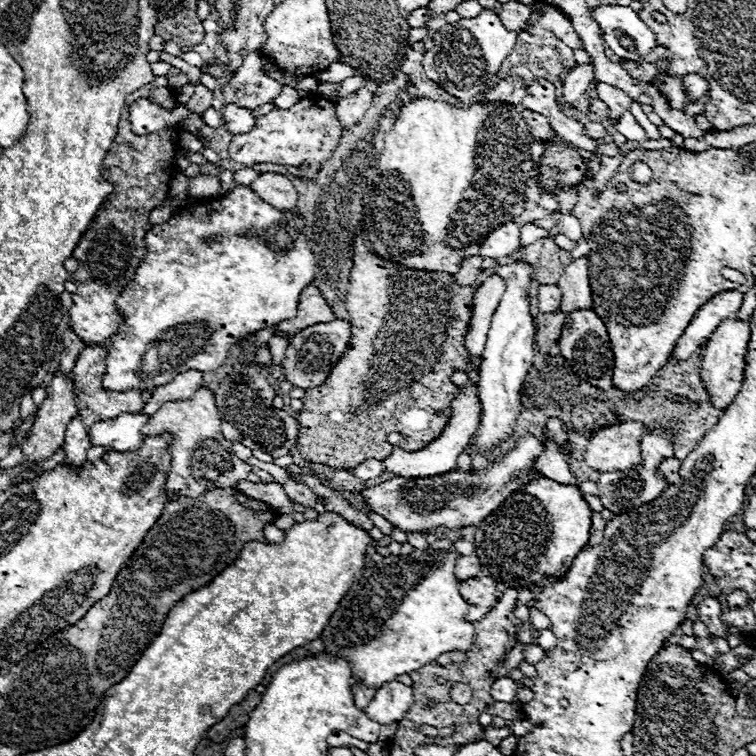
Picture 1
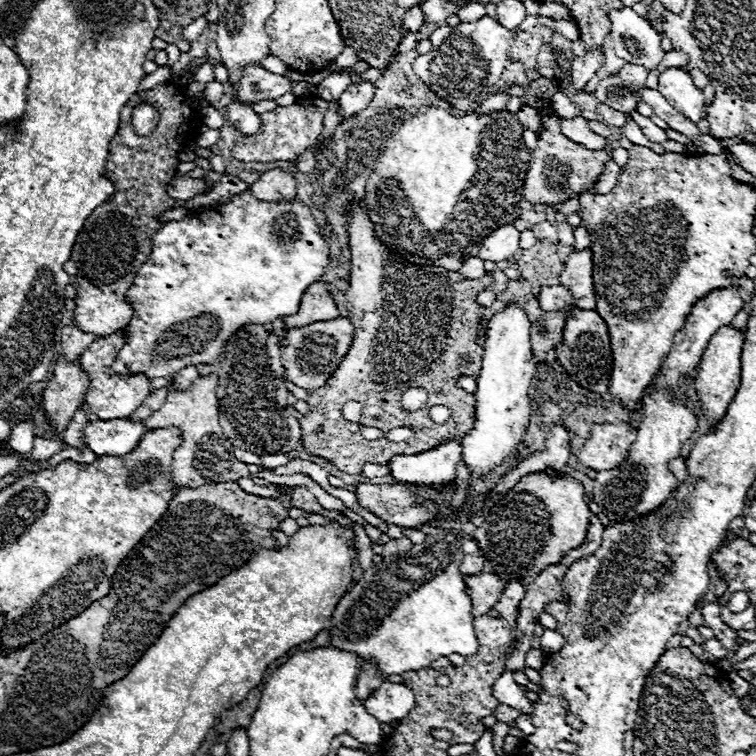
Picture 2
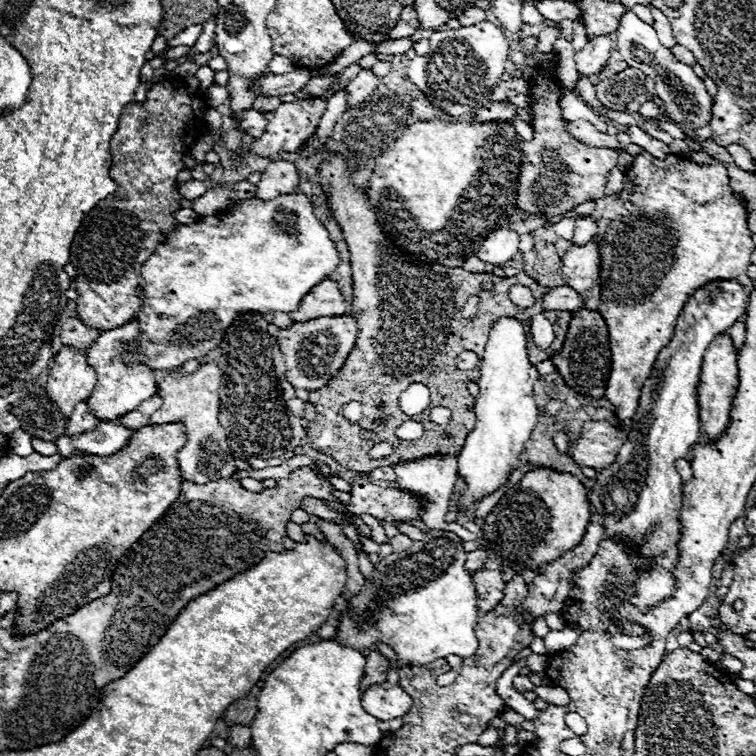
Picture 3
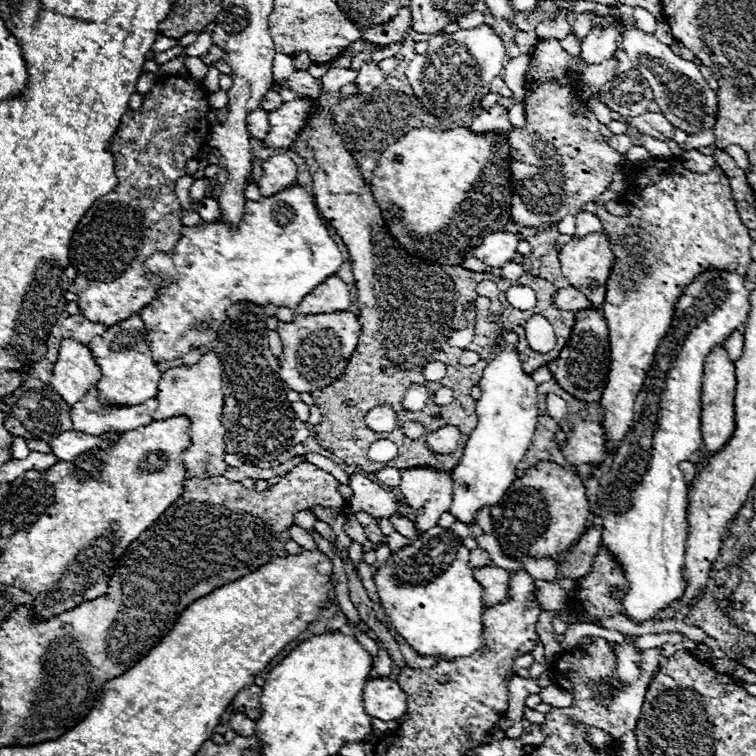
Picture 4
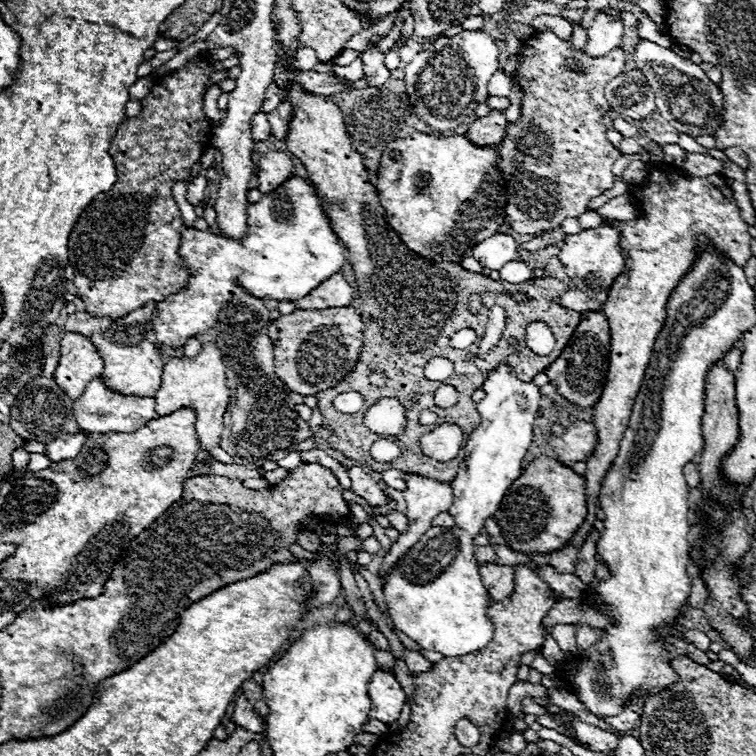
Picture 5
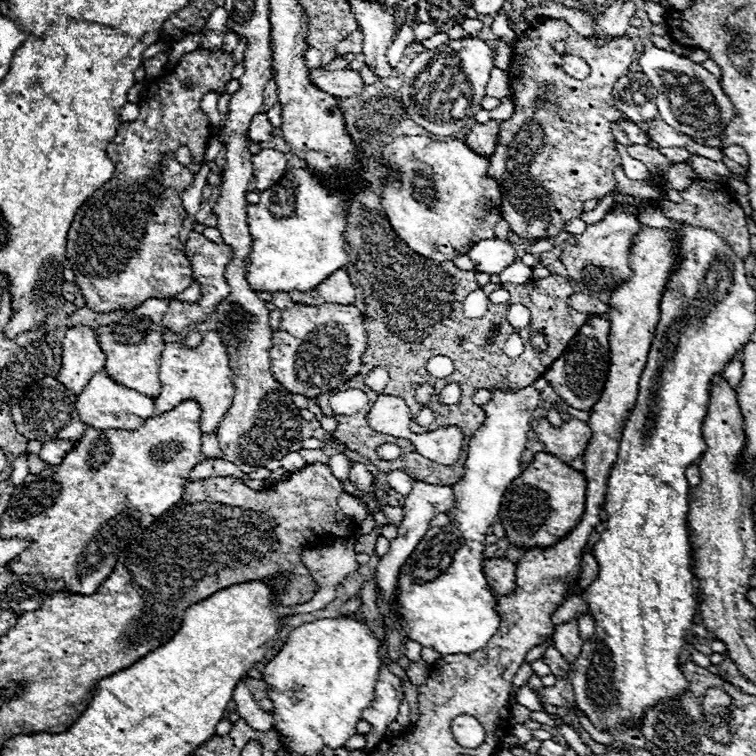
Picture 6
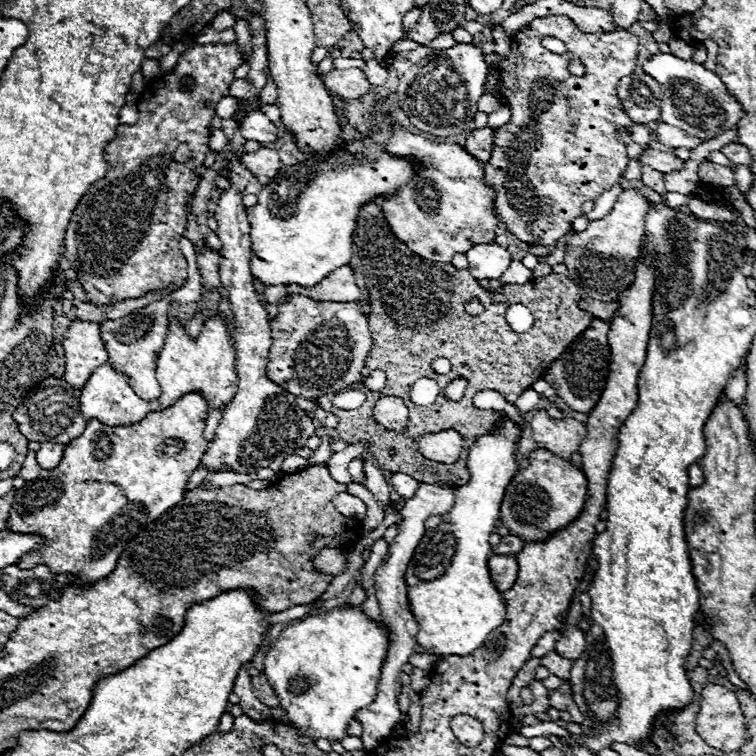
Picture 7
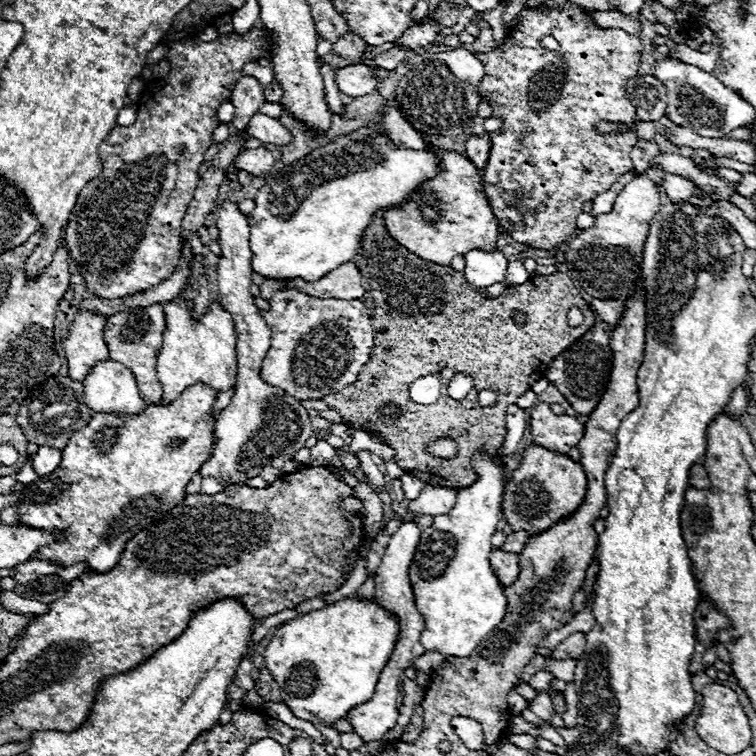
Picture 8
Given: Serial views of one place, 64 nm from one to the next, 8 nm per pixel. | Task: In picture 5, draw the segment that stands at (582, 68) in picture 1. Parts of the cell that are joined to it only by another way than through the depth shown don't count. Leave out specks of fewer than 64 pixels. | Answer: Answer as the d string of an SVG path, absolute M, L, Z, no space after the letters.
M612 10L616 16L600 12L590 30L588 30L588 40L586 40L586 52L588 56L604 56L606 52L614 50L624 36L624 22L618 18L622 10Z

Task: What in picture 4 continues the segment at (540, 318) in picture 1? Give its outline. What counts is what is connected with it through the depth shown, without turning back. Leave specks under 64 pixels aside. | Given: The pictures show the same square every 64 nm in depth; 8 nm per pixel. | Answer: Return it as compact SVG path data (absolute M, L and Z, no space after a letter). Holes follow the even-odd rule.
M318 104L318 108L310 116L310 124L298 132L296 142L292 144L292 152L304 158L304 162L310 168L312 182L314 182L314 196L320 214L330 222L330 226L340 234L342 242L346 244L350 252L350 264L354 272L354 282L356 282L356 308L358 308L358 318L362 322L362 336L358 344L358 352L350 358L350 364L346 372L330 386L318 390L312 394L316 406L320 408L322 422L314 426L314 436L320 442L322 448L330 450L338 458L342 458L346 464L354 464L362 468L364 472L378 472L386 466L390 468L434 468L442 472L450 472L458 466L458 460L464 454L464 442L468 440L468 434L476 428L478 416L476 416L476 402L470 396L470 388L478 386L482 372L492 356L494 350L494 340L492 334L496 332L496 326L504 326L506 332L518 332L518 352L522 352L522 370L534 374L540 366L546 366L550 360L556 360L560 350L566 346L566 340L572 332L574 326L574 312L566 312L554 306L552 298L554 292L558 292L558 286L544 278L534 278L530 274L522 276L520 280L506 280L492 276L488 272L470 272L462 266L440 266L436 262L428 262L416 256L410 256L400 242L390 234L390 230L384 226L382 210L378 208L372 188L364 182L358 164L354 156L346 150L342 136L338 134L338 126L334 122L334 114L328 106ZM482 280L492 280L498 290L500 290L500 302L504 306L504 316L498 324L490 320L490 298L480 296L476 292L476 286ZM510 286L528 286L536 292L536 306L532 310L516 310L508 300L506 300L506 288ZM474 302L476 304L476 338L468 350L474 350L480 354L478 368L464 368L460 364L460 348L452 348L448 344L448 336L452 332L458 332L466 328L468 320L464 316L466 304ZM540 314L544 316L552 326L558 336L556 348L548 354L538 354L526 344L524 336L524 324L530 316ZM432 360L442 360L448 366L448 374L440 382L428 382L422 374L424 366ZM412 384L422 384L430 392L430 400L426 402L422 412L406 412L402 408L402 396ZM442 386L448 386L456 394L456 402L450 406L438 406L434 404L434 392ZM352 398L358 400L356 410L350 410L344 400ZM378 404L392 404L398 414L400 414L400 424L404 422L418 422L424 426L426 434L422 434L418 440L406 438L404 434L376 434L364 424L364 416L370 408ZM432 416L442 416L442 420L436 420ZM440 426L458 426L462 440L456 448L454 454L448 456L436 456L428 450L426 446L426 436ZM388 438L398 446L398 456L390 462L372 462L368 458L368 448L372 442Z

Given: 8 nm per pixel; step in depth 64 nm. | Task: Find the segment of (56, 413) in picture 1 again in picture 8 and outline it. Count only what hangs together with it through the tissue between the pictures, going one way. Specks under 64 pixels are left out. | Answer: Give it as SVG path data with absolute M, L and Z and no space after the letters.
M90 310L76 312L76 318L70 324L68 338L64 340L70 378L84 380L98 360L108 358L108 346L104 342L104 326L106 316Z

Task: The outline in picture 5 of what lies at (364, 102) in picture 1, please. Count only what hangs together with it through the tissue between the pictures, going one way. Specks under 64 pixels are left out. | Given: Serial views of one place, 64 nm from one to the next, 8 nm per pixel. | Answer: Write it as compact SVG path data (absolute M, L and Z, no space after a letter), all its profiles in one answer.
M378 42L368 44L368 48L362 52L364 62L364 74L368 78L368 86L382 86L390 78L390 70L384 66L384 52L376 48Z

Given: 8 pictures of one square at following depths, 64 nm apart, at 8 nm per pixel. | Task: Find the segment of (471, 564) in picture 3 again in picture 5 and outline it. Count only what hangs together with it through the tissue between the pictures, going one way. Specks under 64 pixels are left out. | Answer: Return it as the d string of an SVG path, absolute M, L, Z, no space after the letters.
M478 546L476 558L478 558L478 564L494 562L494 560L496 560L496 548L494 548L494 546Z

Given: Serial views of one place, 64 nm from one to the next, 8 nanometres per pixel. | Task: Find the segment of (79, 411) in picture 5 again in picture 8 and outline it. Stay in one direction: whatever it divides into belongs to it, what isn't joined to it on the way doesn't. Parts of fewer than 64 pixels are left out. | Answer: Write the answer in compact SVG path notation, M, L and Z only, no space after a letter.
M110 358L98 362L84 378L84 402L94 412L138 414L146 406L132 372Z

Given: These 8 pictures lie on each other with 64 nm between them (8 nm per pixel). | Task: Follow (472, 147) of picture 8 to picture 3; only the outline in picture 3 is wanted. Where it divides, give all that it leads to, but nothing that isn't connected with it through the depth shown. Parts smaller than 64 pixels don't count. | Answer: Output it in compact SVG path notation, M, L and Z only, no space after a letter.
M486 102L474 116L474 120L478 120L478 124L486 124L492 120L498 122L512 122L516 112L516 106L508 104L508 102Z

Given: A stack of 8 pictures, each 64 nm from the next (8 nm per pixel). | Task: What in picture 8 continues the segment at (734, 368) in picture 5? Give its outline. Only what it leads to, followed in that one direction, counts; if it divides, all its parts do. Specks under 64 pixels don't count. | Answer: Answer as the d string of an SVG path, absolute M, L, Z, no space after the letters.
M738 388L738 390L734 390L732 400L730 400L726 412L730 416L736 416L738 418L738 416L744 414L744 408L746 408L746 392L744 392L744 388Z

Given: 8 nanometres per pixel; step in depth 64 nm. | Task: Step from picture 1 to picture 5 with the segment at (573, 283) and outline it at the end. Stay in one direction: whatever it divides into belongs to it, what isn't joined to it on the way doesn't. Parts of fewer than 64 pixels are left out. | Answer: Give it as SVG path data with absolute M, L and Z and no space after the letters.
M604 222L598 228L584 230L582 234L566 236L562 250L558 254L558 258L564 266L564 272L572 278L576 288L598 302L604 302L608 298L608 292L614 284L614 278L620 276L622 272L626 272L622 248L620 248L620 236L622 236L622 232L616 224Z

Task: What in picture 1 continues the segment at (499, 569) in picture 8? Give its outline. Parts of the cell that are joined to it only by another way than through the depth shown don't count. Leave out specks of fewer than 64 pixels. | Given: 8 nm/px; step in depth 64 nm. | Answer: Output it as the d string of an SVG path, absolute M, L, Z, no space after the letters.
M482 576L482 578L468 578L464 582L460 582L460 592L462 598L466 598L466 602L470 604L470 610L466 614L466 620L476 622L480 620L494 604L496 604L496 580L490 576Z

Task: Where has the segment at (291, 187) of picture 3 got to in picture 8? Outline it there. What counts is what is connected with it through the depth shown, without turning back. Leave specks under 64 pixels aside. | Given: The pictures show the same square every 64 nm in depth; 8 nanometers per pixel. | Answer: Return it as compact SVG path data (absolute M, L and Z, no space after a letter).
M256 148L256 150L244 150L238 154L234 166L238 170L246 170L252 176L264 176L272 170L274 166L274 156L266 148Z

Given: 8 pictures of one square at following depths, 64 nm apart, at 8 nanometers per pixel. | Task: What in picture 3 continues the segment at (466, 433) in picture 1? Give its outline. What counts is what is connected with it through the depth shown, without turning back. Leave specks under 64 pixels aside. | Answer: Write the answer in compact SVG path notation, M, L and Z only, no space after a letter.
M430 456L430 458L420 458L420 460L406 462L406 464L398 464L398 466L394 466L394 470L396 470L396 476L398 476L398 486L402 490L406 490L406 492L414 492L414 496L420 498L420 502L422 502L422 516L420 516L420 520L428 528L454 532L463 541L476 541L478 539L480 548L485 550L488 547L487 540L471 533L461 525L456 528L454 524L444 522L444 514L448 512L450 496L454 492L456 466L458 466L458 458L454 458L454 456Z

